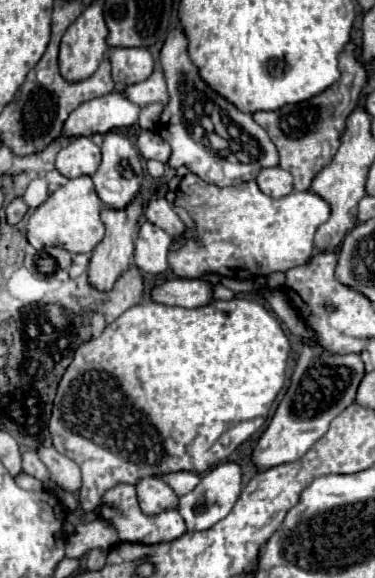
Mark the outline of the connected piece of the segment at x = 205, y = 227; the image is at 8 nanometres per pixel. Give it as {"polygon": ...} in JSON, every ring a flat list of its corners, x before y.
{"polygon":[[187,173,177,191,175,191,175,205,183,207,191,219,195,221,193,229,185,229,183,239,185,245,181,245,175,251,169,251,169,267,177,277,197,279,205,273,215,273,221,277,241,279,241,281,253,281,255,277,267,277,275,271,287,271,297,265,305,265,313,255,313,235,321,223,325,223,331,215,329,205,311,191,291,193,281,199,273,199,259,191,255,181,247,181,235,187,217,187,213,183,205,183,195,173]]}

